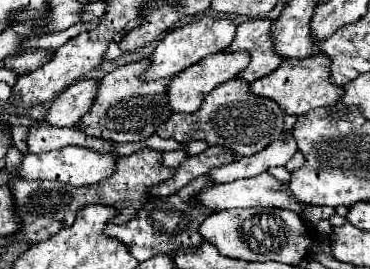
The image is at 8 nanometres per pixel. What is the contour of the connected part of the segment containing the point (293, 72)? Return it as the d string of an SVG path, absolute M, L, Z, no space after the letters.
M311 54L303 60L295 60L295 58L283 60L277 70L273 70L271 74L251 82L249 90L255 96L271 98L273 102L279 104L279 108L285 114L299 116L299 114L305 114L313 108L331 106L343 96L343 88L329 82L329 66L331 66L331 60L325 54Z

